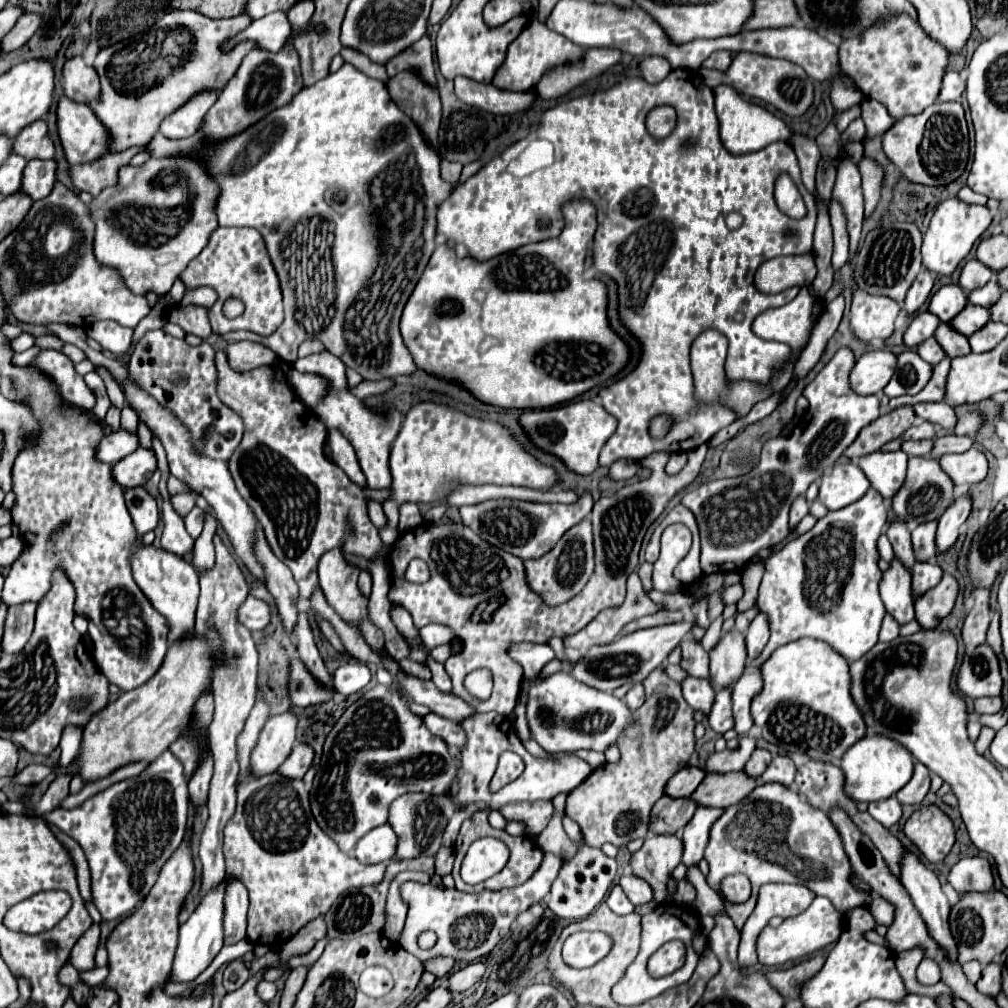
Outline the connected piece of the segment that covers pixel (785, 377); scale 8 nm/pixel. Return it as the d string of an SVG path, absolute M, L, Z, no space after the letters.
M707 329L705 333L701 333L701 335L695 339L695 343L693 343L693 347L691 347L691 369L695 385L694 399L698 403L719 402L723 406L735 409L739 417L745 417L745 413L747 413L757 401L769 397L771 393L779 391L781 387L785 387L785 385L791 381L791 371L793 371L793 365L795 365L795 363L789 363L787 369L785 369L785 373L777 375L777 377L773 379L773 387L769 389L769 387L759 387L759 385L755 387L753 383L739 383L739 381L737 381L737 383L729 383L729 381L725 379L723 363L725 363L725 335L721 335L721 333L715 331L715 329Z

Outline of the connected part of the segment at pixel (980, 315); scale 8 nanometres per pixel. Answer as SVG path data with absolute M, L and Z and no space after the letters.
M967 305L961 313L957 313L957 317L953 317L949 321L951 329L955 329L961 335L973 335L975 331L979 331L985 323L989 321L989 311L987 309L979 309L975 305Z

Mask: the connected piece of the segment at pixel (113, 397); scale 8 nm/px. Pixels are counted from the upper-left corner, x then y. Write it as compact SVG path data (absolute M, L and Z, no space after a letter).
M96 366L95 371L103 379L111 403L122 410L125 407L125 397L113 376L104 366Z

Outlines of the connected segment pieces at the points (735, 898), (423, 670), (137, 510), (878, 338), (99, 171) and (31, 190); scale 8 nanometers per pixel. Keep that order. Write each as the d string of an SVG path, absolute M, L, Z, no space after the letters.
M727 875L719 889L729 903L743 903L751 895L751 883L745 875Z
M409 659L397 661L397 665L399 665L399 669L401 669L405 675L411 675L411 677L417 677L417 679L423 679L423 681L429 681L429 679L431 679L431 671L429 671L429 667L425 667L425 665L419 665L419 663L409 661Z
M127 501L127 509L133 517L135 529L139 535L153 531L159 523L159 507L157 501Z
M853 287L853 303L849 311L849 323L857 339L881 343L893 333L893 325L899 313L899 303L889 297L869 295Z
M131 147L123 153L105 153L103 157L91 161L91 163L79 163L69 167L69 175L73 181L73 187L77 191L87 191L93 197L101 193L107 185L115 185L115 175L119 165L129 165L129 159L140 152L143 147Z
M29 161L23 179L21 179L21 193L29 195L33 201L39 201L51 193L55 185L55 161Z

